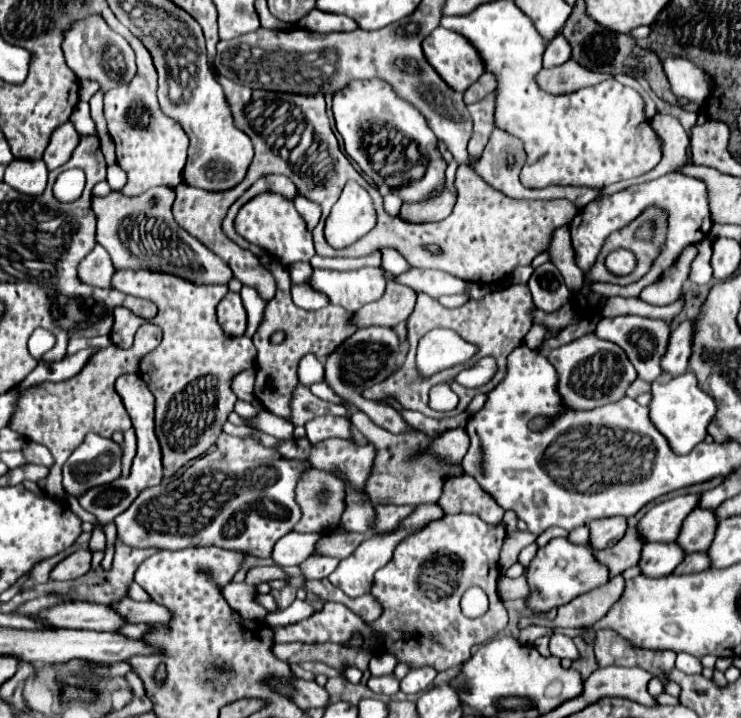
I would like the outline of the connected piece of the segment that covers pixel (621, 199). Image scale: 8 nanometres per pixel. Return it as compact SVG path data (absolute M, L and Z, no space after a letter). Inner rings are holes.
M666 174L666 176L658 178L656 182L644 182L644 184L626 188L626 190L614 194L614 196L602 198L600 202L590 202L586 208L582 208L578 212L578 216L570 224L572 246L576 250L576 264L584 272L588 272L588 268L592 266L592 262L596 260L596 256L598 256L602 244L604 244L604 238L608 238L610 230L624 228L628 222L632 222L650 204L658 204L658 206L666 208L668 214L670 214L670 220L668 220L670 230L668 230L668 242L666 242L666 262L656 262L652 266L652 270L640 282L628 284L628 286L592 284L592 292L602 294L606 298L610 298L610 296L638 296L646 286L658 282L664 276L664 272L668 272L672 268L672 264L678 260L678 256L682 254L682 250L686 246L702 242L712 228L710 206L708 206L708 190L706 190L704 182L694 180L690 176L684 176L684 174Z

